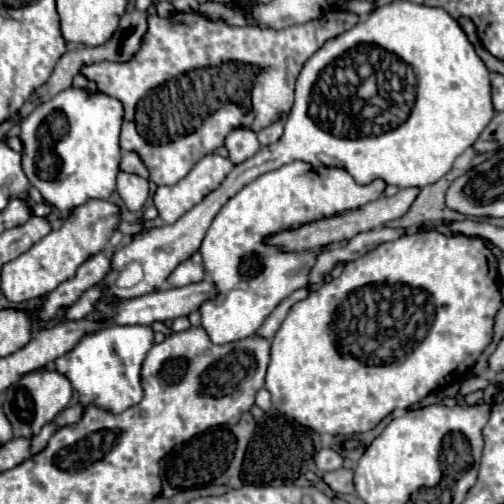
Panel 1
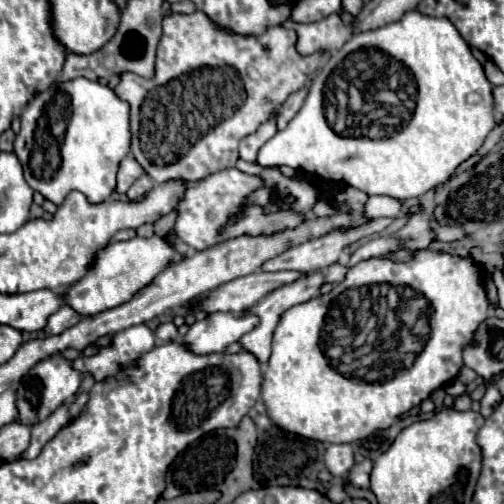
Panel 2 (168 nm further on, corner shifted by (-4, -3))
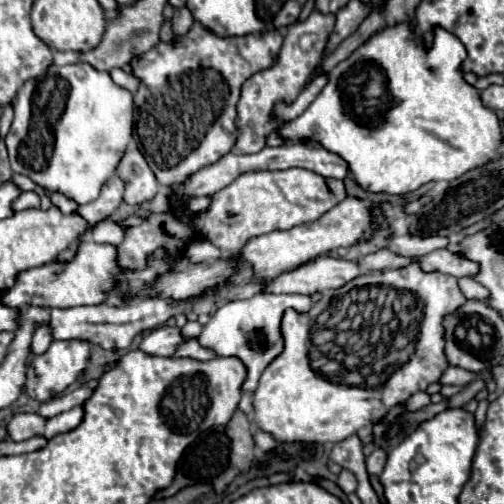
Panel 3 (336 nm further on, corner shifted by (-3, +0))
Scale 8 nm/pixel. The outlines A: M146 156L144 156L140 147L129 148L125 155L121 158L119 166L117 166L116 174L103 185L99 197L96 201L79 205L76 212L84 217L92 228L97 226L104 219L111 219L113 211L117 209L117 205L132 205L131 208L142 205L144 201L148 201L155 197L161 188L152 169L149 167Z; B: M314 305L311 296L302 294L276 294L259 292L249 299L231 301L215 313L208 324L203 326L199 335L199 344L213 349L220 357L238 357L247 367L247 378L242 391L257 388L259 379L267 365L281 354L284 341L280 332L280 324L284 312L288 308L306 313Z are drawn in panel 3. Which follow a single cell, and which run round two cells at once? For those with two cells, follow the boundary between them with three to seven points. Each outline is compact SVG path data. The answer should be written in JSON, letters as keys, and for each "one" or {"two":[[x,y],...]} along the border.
{"A":{"two":[[116,173],[124,184],[123,204]]},"B":"one"}

